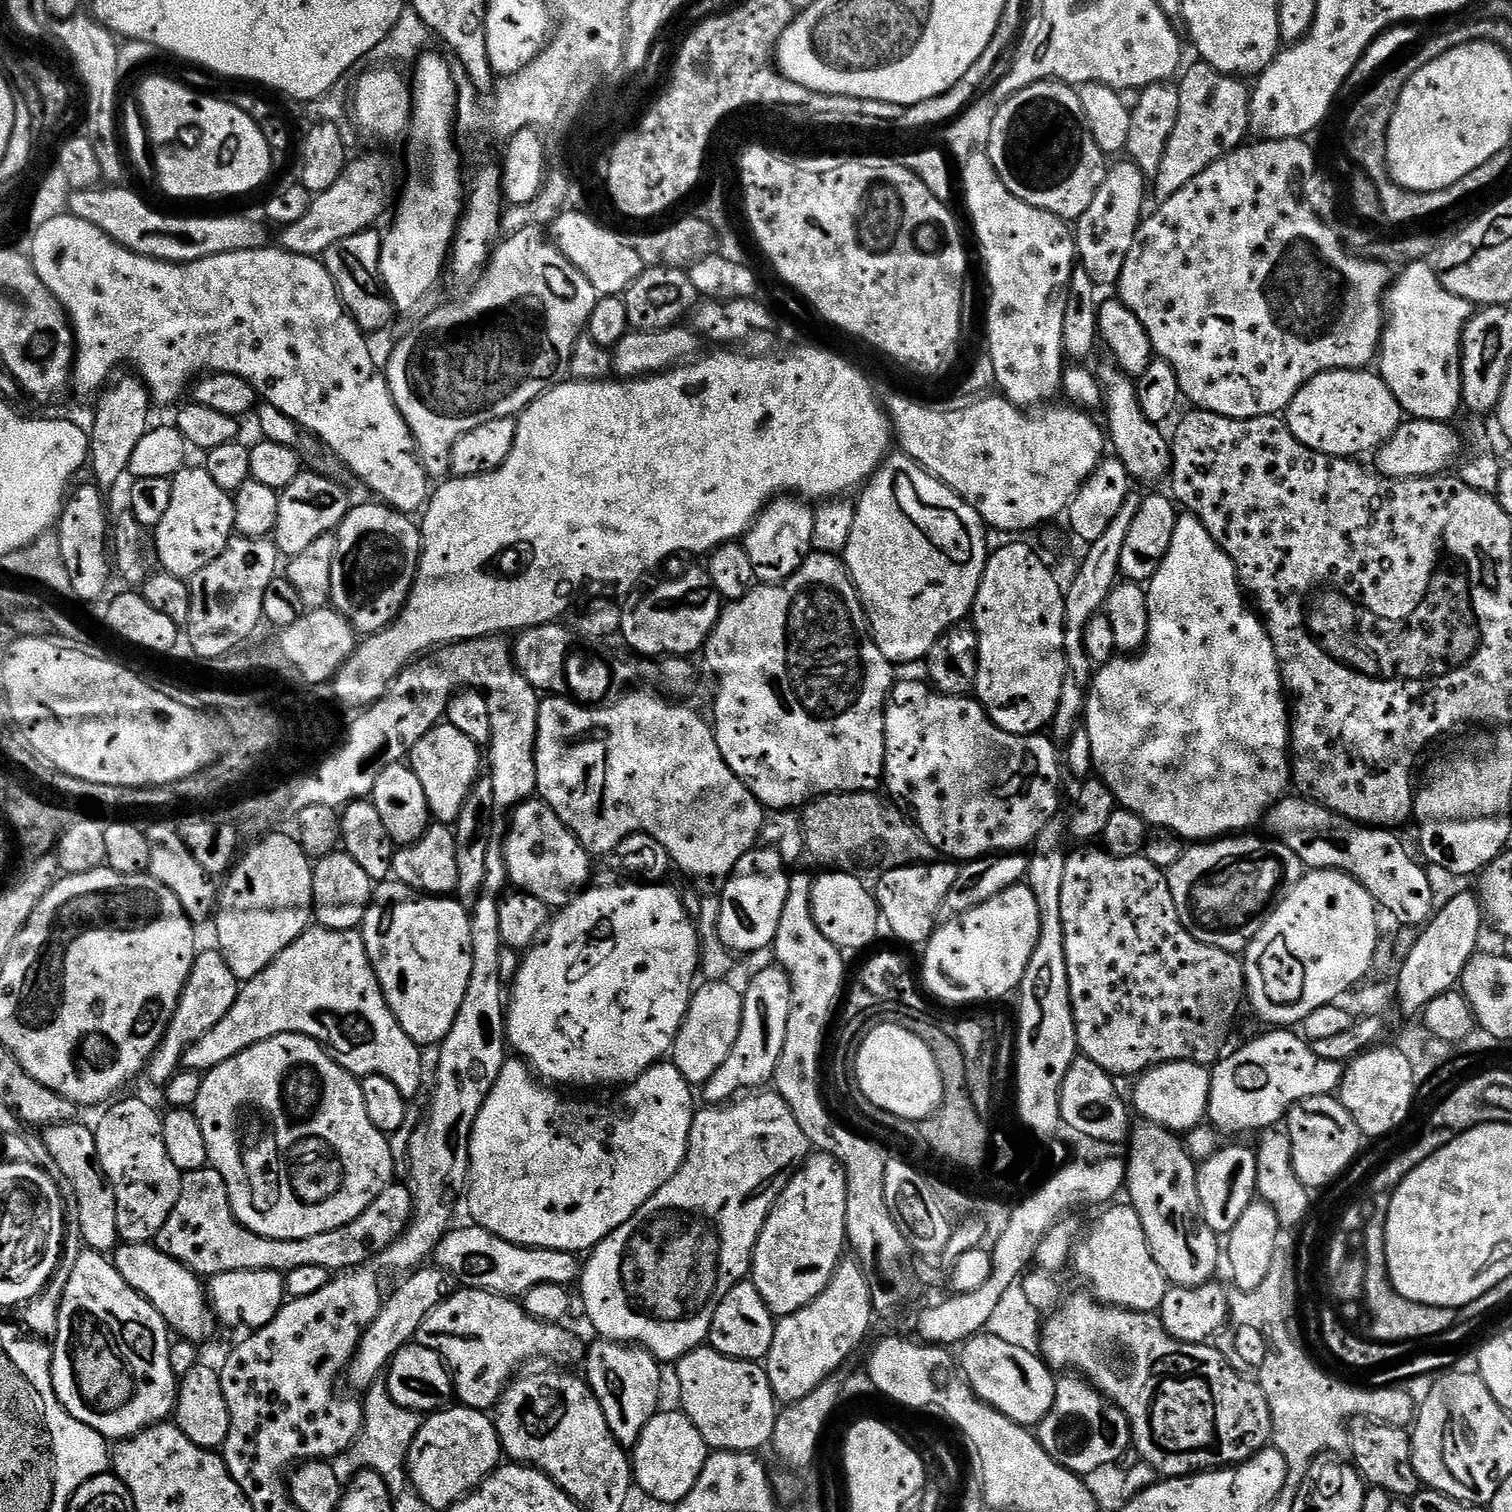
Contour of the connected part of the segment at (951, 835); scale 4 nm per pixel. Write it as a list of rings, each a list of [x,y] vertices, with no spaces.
[[[923,679],[921,680],[904,680],[901,684],[900,681],[893,683],[892,693],[888,695],[888,703],[884,706],[886,758],[884,759],[883,787],[888,788],[887,795],[890,797],[891,803],[911,817],[921,834],[940,853],[956,862],[979,860],[980,857],[989,854],[1016,854],[1024,850],[1024,847],[1027,849],[1029,846],[1035,845],[1042,826],[1046,826],[1046,822],[1050,822],[1061,811],[1060,768],[1062,772],[1062,756],[1057,745],[1044,734],[1031,736],[1010,734],[998,727],[993,720],[989,720],[988,712],[980,705],[979,700],[968,696],[945,696],[935,690],[930,690],[929,685]]]

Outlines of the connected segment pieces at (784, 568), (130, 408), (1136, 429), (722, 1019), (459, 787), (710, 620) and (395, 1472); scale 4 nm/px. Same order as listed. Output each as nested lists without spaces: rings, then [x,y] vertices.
[[[784,494],[767,504],[760,512],[756,523],[748,529],[742,543],[746,554],[750,554],[750,563],[754,566],[754,574],[760,584],[780,584],[790,574],[794,574],[802,566],[802,562],[812,552],[812,539],[814,538],[814,512],[803,499],[793,498]]]
[[[133,376],[113,381],[97,397],[98,406],[89,437],[89,463],[94,474],[93,481],[104,490],[116,485],[120,478],[129,471],[134,450],[138,442],[150,430],[151,393],[139,377]]]
[[[1107,362],[1098,370],[1102,391],[1102,404],[1106,410],[1106,432],[1109,443],[1114,446],[1115,457],[1122,461],[1133,481],[1154,484],[1171,473],[1171,443],[1160,432],[1161,427],[1151,423],[1138,405],[1137,390],[1133,377],[1125,375],[1113,363]]]
[[[713,980],[701,983],[695,989],[688,1019],[678,1030],[670,1053],[671,1063],[676,1065],[689,1084],[703,1086],[712,1077],[714,1070],[718,1070],[718,1066],[730,1058],[730,1050],[734,1050],[734,1042],[738,1042],[742,1026],[743,1005],[741,989],[736,989],[732,982]]]
[[[441,722],[431,728],[414,746],[410,757],[410,767],[418,774],[418,782],[422,782],[422,790],[426,793],[426,802],[431,819],[438,824],[455,825],[458,814],[462,810],[462,802],[466,802],[466,794],[481,779],[480,760],[482,764],[481,745],[475,744],[462,730],[452,724]]]
[[[703,567],[692,568],[673,580],[664,580],[645,592],[636,592],[628,601],[623,601],[620,613],[619,635],[633,648],[635,655],[640,658],[692,658],[703,649],[710,638],[714,626],[720,617],[722,601],[714,582],[710,582],[710,574]]]
[[[381,1378],[375,1380],[372,1385],[363,1393],[362,1403],[364,1406],[364,1428],[360,1432],[360,1437],[350,1445],[345,1452],[332,1457],[330,1463],[334,1474],[338,1474],[341,1485],[347,1486],[360,1472],[373,1472],[378,1474],[386,1482],[386,1486],[394,1494],[400,1494],[404,1484],[409,1483],[408,1473],[408,1451],[414,1442],[414,1438],[418,1434],[422,1423],[421,1413],[411,1412],[409,1408],[398,1406],[398,1402],[394,1402],[394,1398],[390,1398],[390,1390],[388,1389],[387,1379]]]

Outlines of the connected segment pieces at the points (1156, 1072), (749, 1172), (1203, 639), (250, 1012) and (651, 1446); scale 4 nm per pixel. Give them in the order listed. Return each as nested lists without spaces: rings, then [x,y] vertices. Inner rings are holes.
[[[1190,1062],[1159,1064],[1150,1068],[1135,1081],[1136,1089],[1132,1092],[1131,1103],[1141,1112],[1143,1119],[1150,1124],[1157,1124],[1177,1134],[1193,1131],[1208,1115],[1210,1098],[1211,1071],[1205,1065]]]
[[[756,1090],[719,1106],[701,1107],[692,1117],[688,1135],[688,1153],[682,1166],[674,1174],[674,1178],[670,1178],[670,1182],[661,1186],[628,1221],[618,1226],[618,1230],[614,1230],[602,1243],[591,1249],[586,1256],[588,1261],[586,1259],[583,1261],[582,1271],[578,1277],[578,1289],[580,1288],[578,1300],[579,1303],[580,1300],[584,1303],[584,1312],[588,1315],[593,1330],[597,1332],[595,1335],[601,1340],[612,1340],[616,1344],[630,1344],[637,1348],[644,1348],[659,1362],[675,1362],[683,1358],[686,1353],[701,1347],[707,1341],[708,1331],[714,1322],[714,1310],[718,1310],[722,1298],[726,1298],[728,1291],[749,1275],[752,1251],[756,1248],[760,1232],[776,1204],[776,1199],[782,1194],[782,1190],[786,1190],[786,1186],[792,1181],[792,1175],[809,1155],[810,1145],[802,1126],[798,1126],[798,1118],[794,1118],[790,1106],[775,1090]]]
[[[1180,514],[1176,517],[1176,525],[1174,526],[1174,538],[1170,538],[1170,550],[1166,550],[1166,558],[1158,566],[1158,570],[1152,579],[1147,581],[1146,591],[1148,593],[1148,613],[1150,614],[1150,626],[1148,627],[1148,641],[1144,643],[1141,651],[1135,654],[1120,654],[1108,661],[1107,664],[1101,664],[1095,669],[1092,684],[1088,687],[1088,701],[1084,704],[1084,718],[1082,726],[1090,734],[1090,750],[1092,751],[1092,767],[1095,775],[1104,781],[1104,785],[1114,794],[1117,805],[1119,807],[1130,810],[1134,814],[1138,814],[1144,819],[1144,823],[1152,828],[1165,828],[1174,834],[1178,834],[1181,840],[1185,842],[1207,842],[1217,838],[1223,838],[1229,834],[1240,834],[1245,830],[1252,830],[1256,823],[1263,821],[1269,810],[1271,810],[1277,802],[1283,800],[1290,788],[1292,779],[1292,765],[1290,763],[1290,700],[1284,691],[1284,679],[1280,677],[1280,663],[1276,657],[1274,650],[1274,642],[1270,638],[1267,628],[1264,627],[1264,621],[1250,607],[1244,599],[1246,593],[1240,586],[1240,579],[1236,573],[1234,562],[1227,554],[1218,546],[1218,542],[1214,542],[1214,538],[1210,538],[1210,534],[1206,530],[1206,526],[1202,526],[1202,522],[1194,515]]]
[[[310,926],[262,974],[243,981],[238,998],[230,1010],[226,1010],[226,1018],[212,1027],[202,1038],[198,1038],[184,1052],[183,1067],[201,1074],[214,1070],[214,1066],[222,1066],[222,1062],[230,1062],[242,1050],[254,1046],[258,1042],[266,1042],[282,1034],[298,1034],[309,1036],[335,1053],[340,1065],[357,1078],[365,1076],[381,1076],[390,1078],[394,1086],[402,1093],[406,1101],[415,1101],[424,1084],[424,1056],[421,1045],[415,1044],[398,1026],[398,1018],[390,1010],[384,997],[382,986],[372,969],[370,958],[366,954],[366,942],[363,935],[356,930],[330,930],[319,926]]]
[[[659,1411],[646,1423],[635,1447],[631,1449],[635,1483],[659,1502],[675,1505],[686,1498],[690,1490],[694,1490],[694,1482],[698,1482],[698,1474],[702,1474],[702,1466],[709,1455],[708,1443],[683,1411]]]

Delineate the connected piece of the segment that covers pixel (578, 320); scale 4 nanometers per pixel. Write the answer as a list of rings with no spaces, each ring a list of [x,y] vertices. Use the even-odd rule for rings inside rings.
[[[534,225],[527,226],[520,233],[514,233],[507,238],[501,239],[495,245],[482,275],[475,281],[475,284],[476,289],[473,292],[466,293],[461,300],[456,300],[453,304],[444,304],[441,308],[434,309],[429,316],[422,317],[397,342],[396,349],[388,356],[386,375],[390,386],[390,394],[402,414],[402,418],[406,418],[406,424],[410,426],[410,430],[416,438],[416,450],[420,453],[420,463],[424,465],[424,469],[432,478],[436,478],[436,476],[444,478],[449,475],[450,450],[454,446],[454,442],[458,442],[458,438],[462,438],[462,434],[466,434],[466,430],[474,430],[474,426],[482,426],[482,422],[494,422],[494,418],[516,416],[523,412],[529,404],[533,404],[541,394],[548,391],[553,384],[557,383],[569,371],[571,354],[575,348],[575,343],[578,342],[581,333],[589,327],[591,312],[594,310],[598,299],[594,286],[590,286],[590,278],[586,278],[586,274],[582,274],[582,270],[564,255],[559,243],[553,242],[549,233],[543,227]]]

